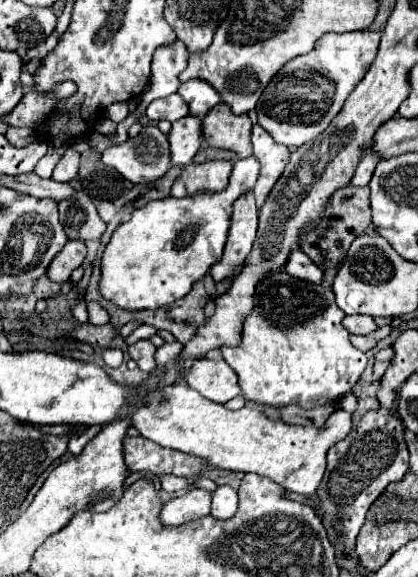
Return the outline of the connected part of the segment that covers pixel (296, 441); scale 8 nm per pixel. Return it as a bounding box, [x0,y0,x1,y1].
[133,382,353,506]

